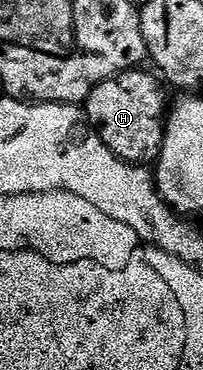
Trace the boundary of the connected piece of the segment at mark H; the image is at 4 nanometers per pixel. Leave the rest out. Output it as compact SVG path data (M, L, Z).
M140 67L128 69L92 86L86 98L86 117L115 157L130 165L144 167L155 162L164 146L166 105L164 109L164 93L160 90L157 74L143 73L142 70Z

